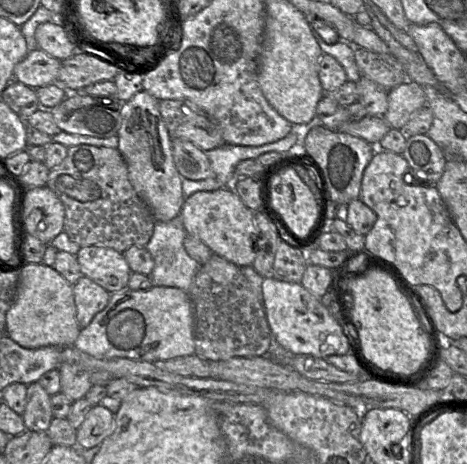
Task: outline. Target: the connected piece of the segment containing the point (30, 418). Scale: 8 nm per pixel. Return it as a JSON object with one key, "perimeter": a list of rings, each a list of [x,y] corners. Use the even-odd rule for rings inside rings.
{"perimeter":[[[38,381],[27,386],[26,408],[22,418],[27,430],[46,432],[54,418],[51,396]]]}

